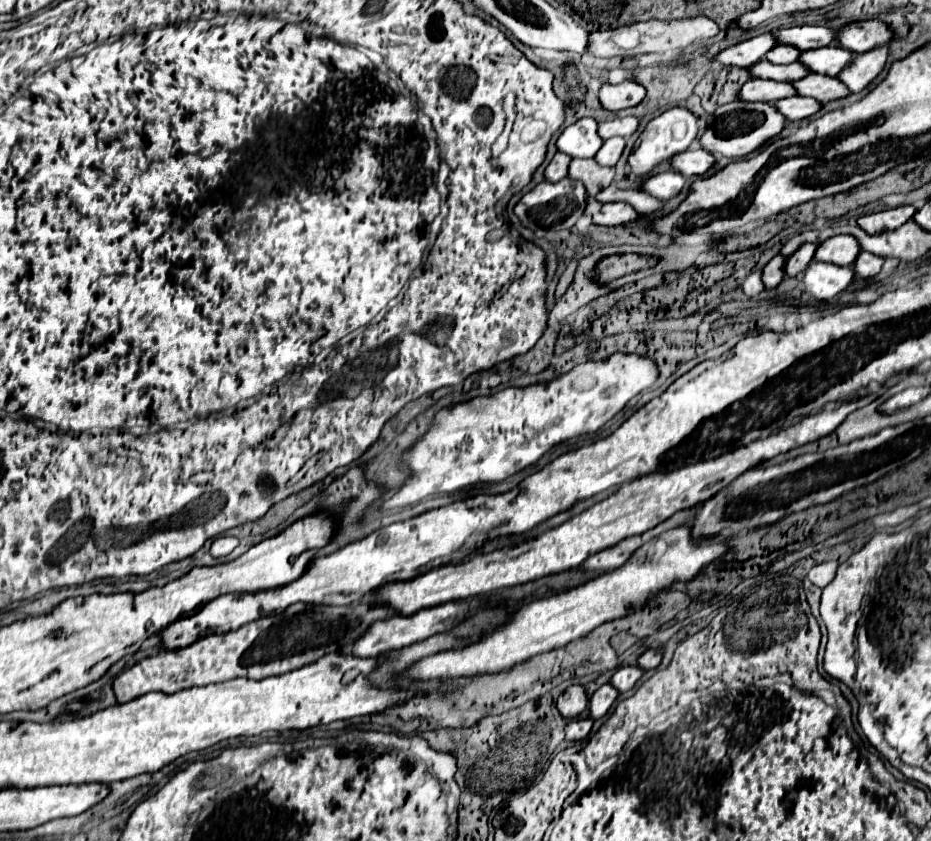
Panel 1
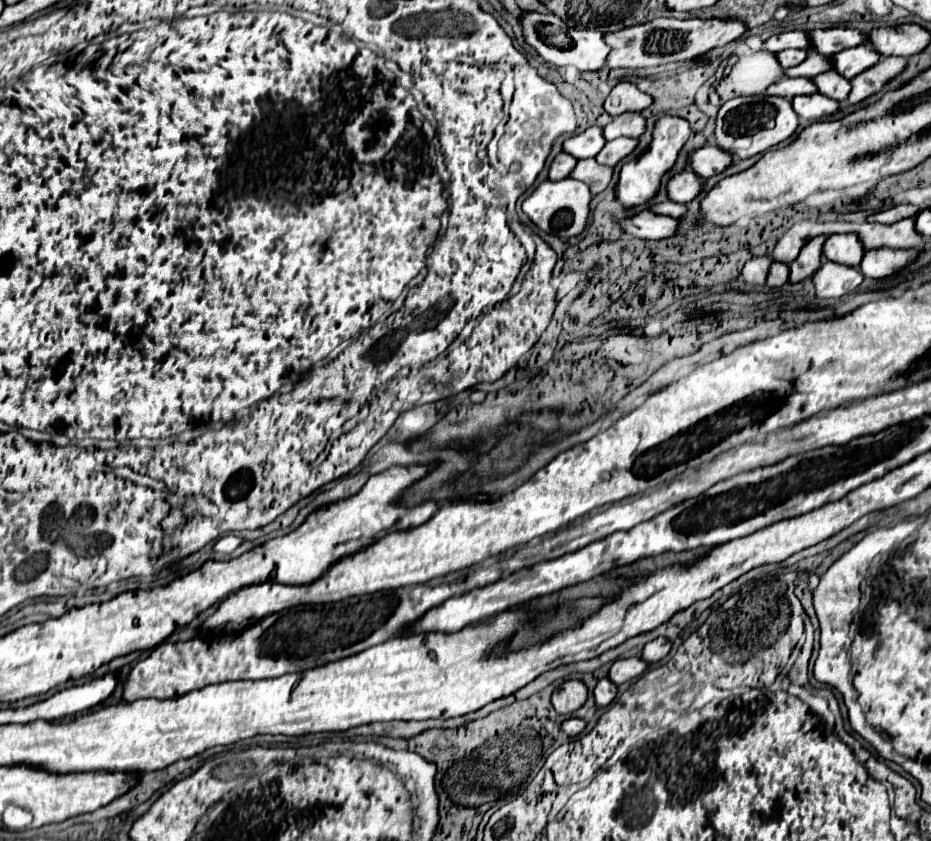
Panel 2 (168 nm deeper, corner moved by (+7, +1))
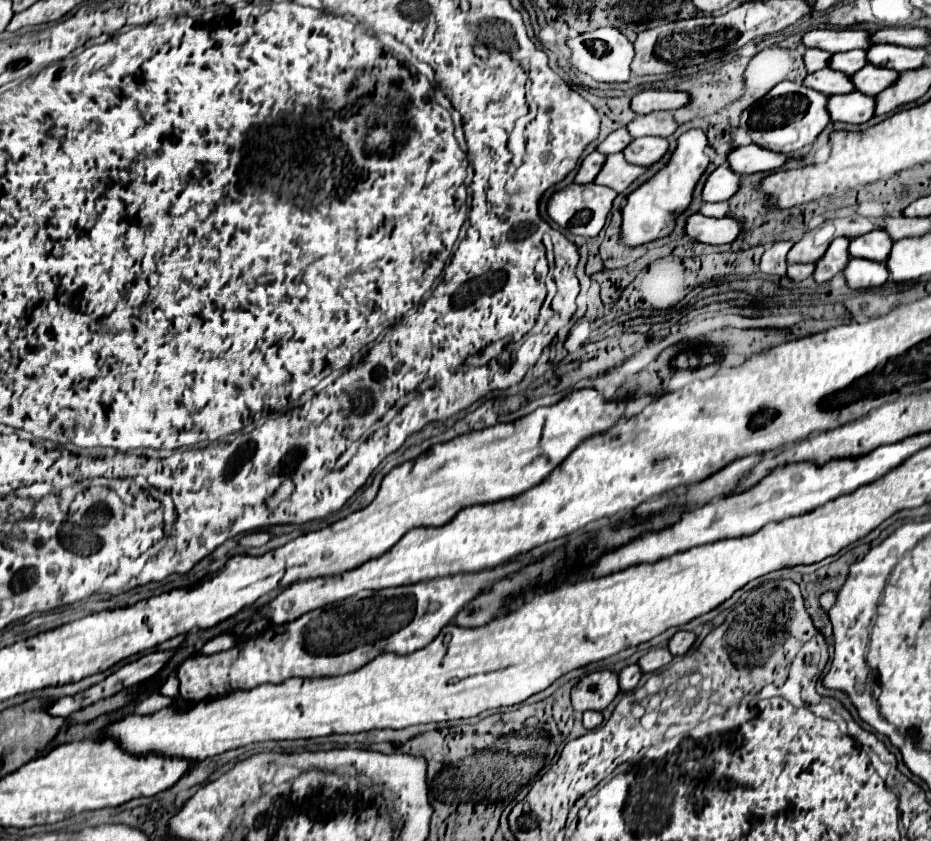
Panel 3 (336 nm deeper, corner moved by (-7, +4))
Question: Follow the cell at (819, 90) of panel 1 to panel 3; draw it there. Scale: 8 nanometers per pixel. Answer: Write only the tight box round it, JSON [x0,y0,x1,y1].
[850,65,898,97]

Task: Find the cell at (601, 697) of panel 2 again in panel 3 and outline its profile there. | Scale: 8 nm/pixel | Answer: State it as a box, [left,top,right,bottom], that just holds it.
[618,665,642,693]

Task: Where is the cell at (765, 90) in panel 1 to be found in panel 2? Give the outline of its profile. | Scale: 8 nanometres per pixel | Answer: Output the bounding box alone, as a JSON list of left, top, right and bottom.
[768,78,818,98]

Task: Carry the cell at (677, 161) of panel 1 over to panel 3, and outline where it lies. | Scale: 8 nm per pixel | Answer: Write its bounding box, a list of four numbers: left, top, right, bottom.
[728,145,786,175]

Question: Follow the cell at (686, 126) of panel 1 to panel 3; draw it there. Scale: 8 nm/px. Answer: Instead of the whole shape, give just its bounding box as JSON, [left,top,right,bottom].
[620,129,708,245]

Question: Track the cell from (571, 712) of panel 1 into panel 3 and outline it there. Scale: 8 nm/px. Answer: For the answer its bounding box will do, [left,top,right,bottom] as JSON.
[572,671,618,709]

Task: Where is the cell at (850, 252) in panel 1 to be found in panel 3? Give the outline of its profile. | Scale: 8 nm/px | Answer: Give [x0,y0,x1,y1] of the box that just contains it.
[848,231,892,261]

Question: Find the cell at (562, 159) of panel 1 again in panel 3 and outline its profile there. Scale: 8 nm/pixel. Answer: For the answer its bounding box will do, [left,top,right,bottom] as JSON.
[574,151,604,183]

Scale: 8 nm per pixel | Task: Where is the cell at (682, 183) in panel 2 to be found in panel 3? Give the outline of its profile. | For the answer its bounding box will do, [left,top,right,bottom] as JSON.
[702,165,738,201]

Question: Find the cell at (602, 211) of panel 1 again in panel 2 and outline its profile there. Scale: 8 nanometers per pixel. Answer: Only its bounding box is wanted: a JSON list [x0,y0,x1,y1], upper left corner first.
[622,210,678,240]

